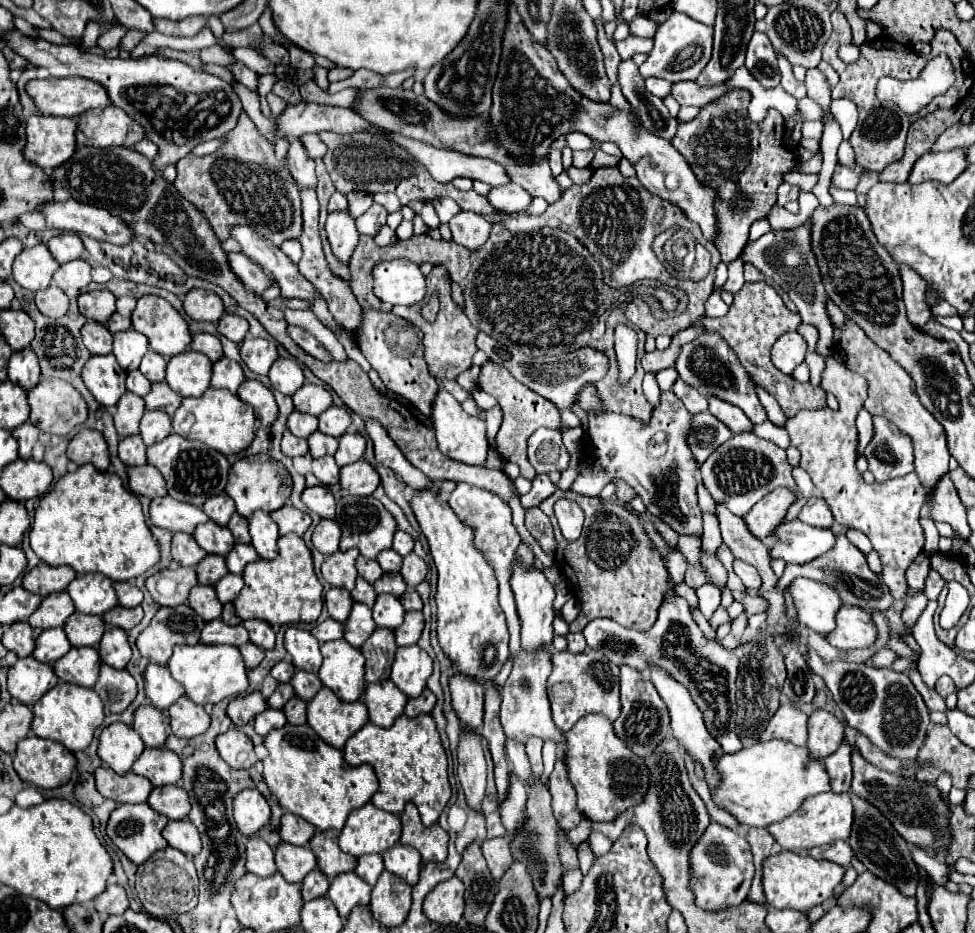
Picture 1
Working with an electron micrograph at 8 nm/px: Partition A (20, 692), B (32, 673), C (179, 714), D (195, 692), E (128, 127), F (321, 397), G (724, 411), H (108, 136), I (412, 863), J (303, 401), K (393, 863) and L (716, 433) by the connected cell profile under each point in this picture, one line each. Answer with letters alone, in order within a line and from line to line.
A B
C
D
E H
F J
G
I K
L

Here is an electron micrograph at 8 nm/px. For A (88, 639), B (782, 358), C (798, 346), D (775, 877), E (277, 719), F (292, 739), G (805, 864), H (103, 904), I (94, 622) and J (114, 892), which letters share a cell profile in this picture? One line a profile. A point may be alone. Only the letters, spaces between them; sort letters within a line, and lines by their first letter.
A I
B C
D G
E
F
H J

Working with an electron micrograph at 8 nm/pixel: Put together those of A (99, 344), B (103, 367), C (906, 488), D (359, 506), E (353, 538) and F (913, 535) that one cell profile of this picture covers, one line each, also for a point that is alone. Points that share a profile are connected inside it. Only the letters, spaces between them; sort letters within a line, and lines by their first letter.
A
B
C F
D E

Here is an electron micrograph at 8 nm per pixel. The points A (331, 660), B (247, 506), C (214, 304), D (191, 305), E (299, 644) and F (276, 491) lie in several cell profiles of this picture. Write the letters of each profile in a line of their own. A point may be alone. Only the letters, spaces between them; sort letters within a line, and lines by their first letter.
A
B F
C D
E

